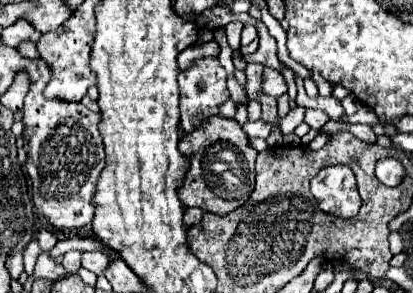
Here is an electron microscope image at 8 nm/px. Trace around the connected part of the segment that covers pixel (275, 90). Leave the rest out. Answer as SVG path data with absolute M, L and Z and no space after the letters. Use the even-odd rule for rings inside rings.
M264 67L264 73L262 73L262 87L264 87L264 93L278 99L280 95L284 95L288 91L288 85L284 81L284 77L280 75L280 71L276 69L270 69L270 67Z

